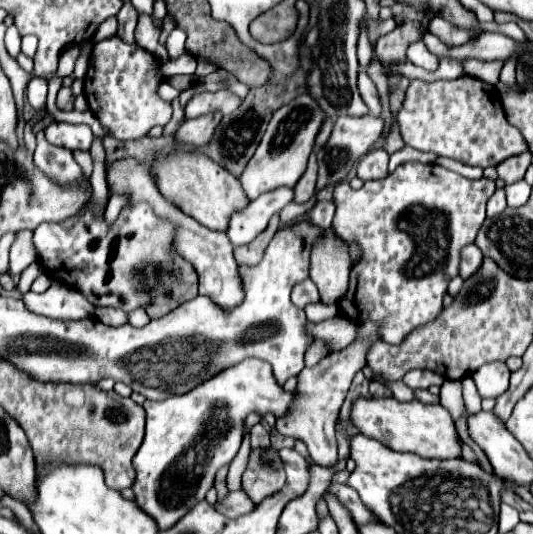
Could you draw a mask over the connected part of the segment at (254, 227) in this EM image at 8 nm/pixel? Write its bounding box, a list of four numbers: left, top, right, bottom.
[227,189,295,245]

